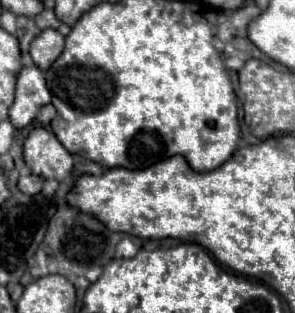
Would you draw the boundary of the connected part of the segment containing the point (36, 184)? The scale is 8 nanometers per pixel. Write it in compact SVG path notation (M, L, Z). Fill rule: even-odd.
M30 174L30 176L24 176L24 178L18 180L18 190L28 194L28 196L34 196L42 190L42 184L44 184L44 178L38 178L38 176Z

